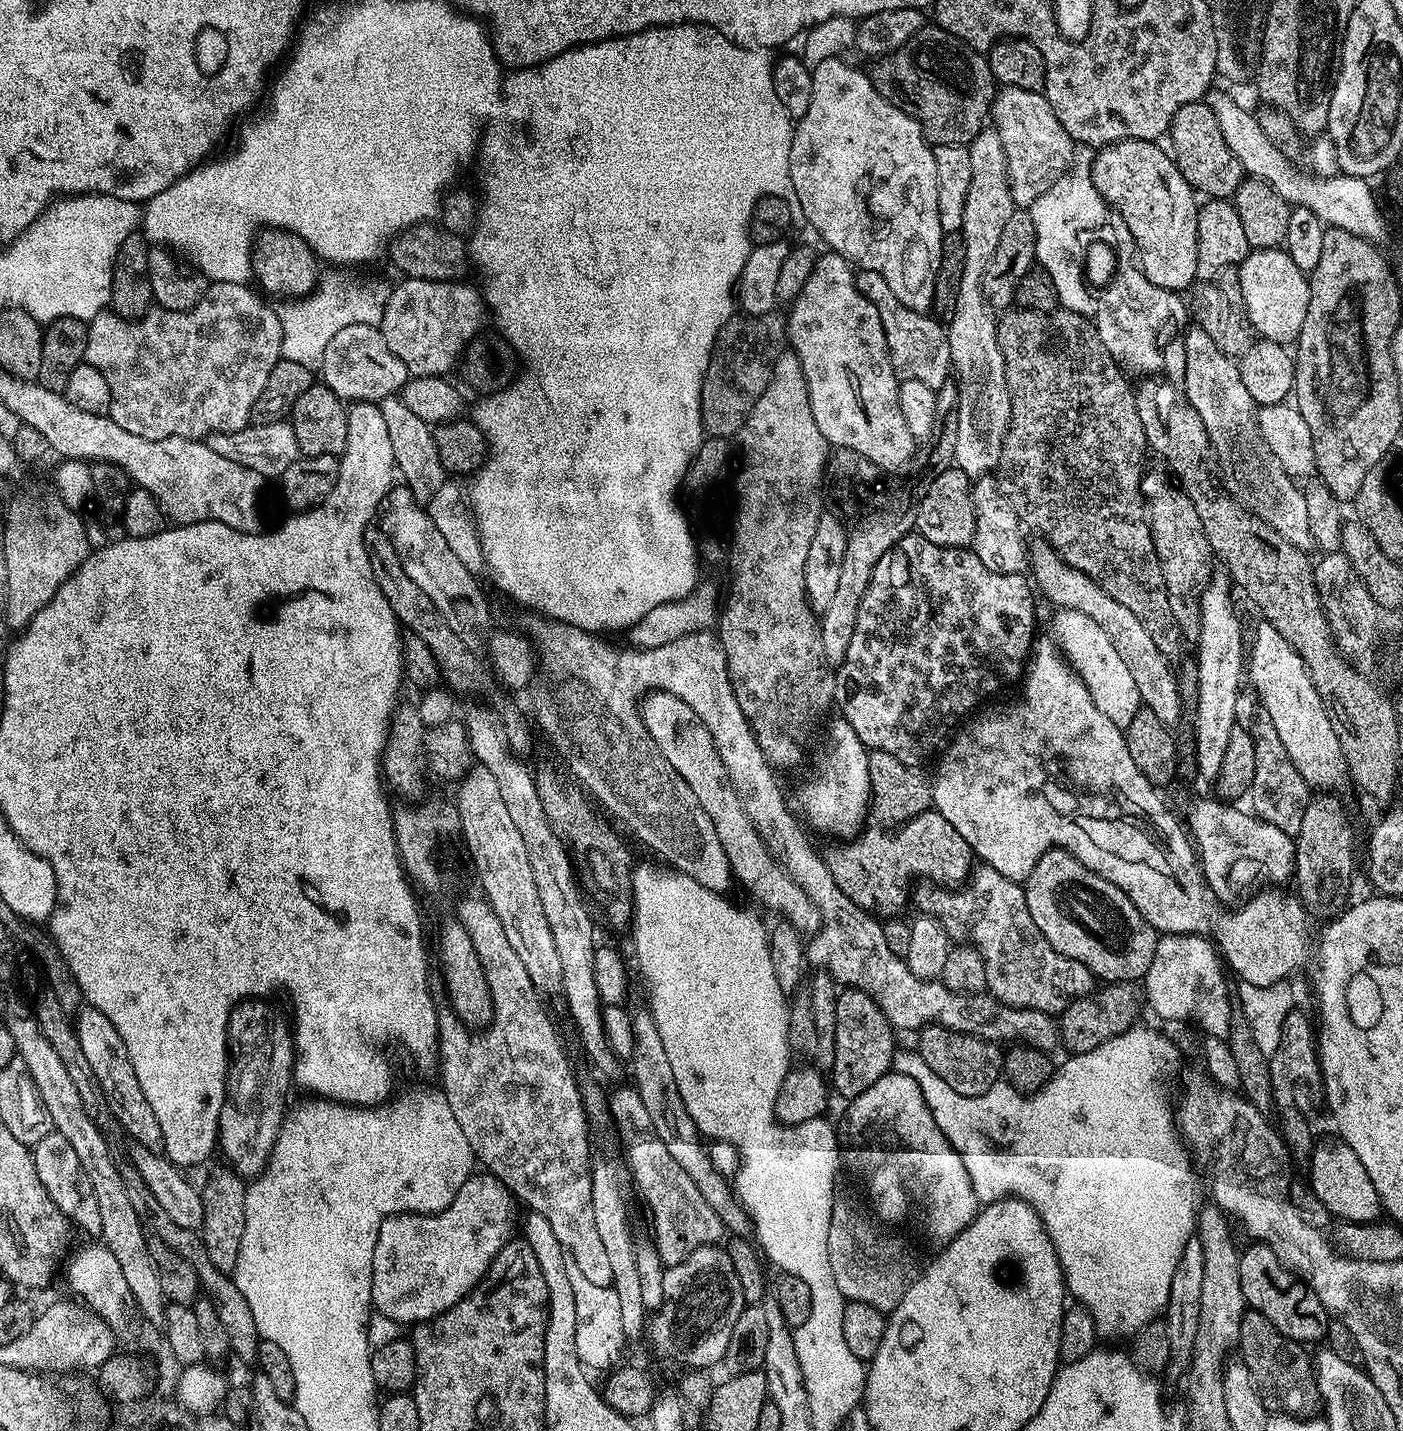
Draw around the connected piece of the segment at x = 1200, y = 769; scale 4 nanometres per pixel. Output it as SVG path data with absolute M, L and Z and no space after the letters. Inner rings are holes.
M1213 571L1211 582L1203 592L1200 599L1200 628L1199 638L1196 641L1198 654L1195 653L1196 673L1198 674L1198 686L1196 687L1196 722L1194 734L1196 736L1196 778L1194 784L1200 794L1208 794L1213 791L1221 769L1223 753L1227 749L1227 741L1230 738L1232 729L1238 726L1236 716L1238 714L1238 694L1244 678L1244 659L1246 656L1246 640L1242 638L1242 626L1234 608L1232 600L1231 577L1227 571Z

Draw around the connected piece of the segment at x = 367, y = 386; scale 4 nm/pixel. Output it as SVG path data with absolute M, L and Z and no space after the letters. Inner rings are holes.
M374 324L346 326L338 330L338 334L330 338L330 346L326 346L318 372L324 375L322 382L345 402L379 402L397 395L410 378L402 358L386 346L386 338Z

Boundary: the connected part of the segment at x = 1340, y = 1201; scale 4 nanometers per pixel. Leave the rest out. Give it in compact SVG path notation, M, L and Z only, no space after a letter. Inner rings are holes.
M1339 1134L1324 1136L1312 1145L1312 1154L1306 1161L1307 1179L1318 1198L1322 1198L1322 1206L1337 1221L1350 1224L1371 1224L1382 1216L1378 1190L1374 1190L1374 1182L1370 1182L1370 1174L1366 1174L1366 1166L1358 1159L1358 1154L1350 1150L1350 1146Z

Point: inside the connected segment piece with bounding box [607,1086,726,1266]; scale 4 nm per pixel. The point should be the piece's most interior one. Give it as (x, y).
(682, 1221)

